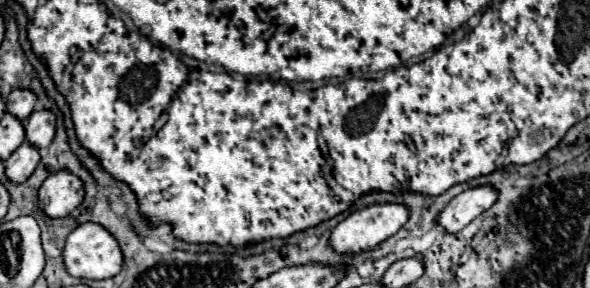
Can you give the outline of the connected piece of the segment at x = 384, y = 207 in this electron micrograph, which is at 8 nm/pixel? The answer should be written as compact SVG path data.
M404 203L368 205L360 211L350 213L344 221L340 221L332 231L330 243L338 253L358 253L358 251L364 251L364 249L374 249L374 247L378 247L378 243L382 243L384 239L394 235L408 221L408 213L410 211Z

